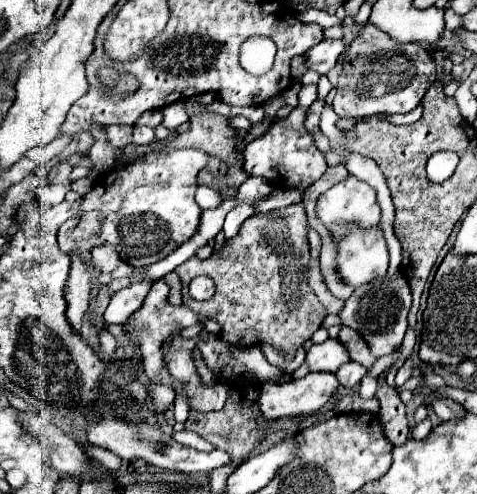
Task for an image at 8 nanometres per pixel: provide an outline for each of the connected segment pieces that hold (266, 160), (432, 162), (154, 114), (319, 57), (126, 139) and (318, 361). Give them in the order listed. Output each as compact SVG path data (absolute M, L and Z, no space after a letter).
M302 85L298 93L298 105L289 113L289 117L277 119L263 137L257 137L245 147L245 171L249 175L259 175L275 185L285 183L287 189L303 191L325 173L325 155L315 147L311 133L303 125L309 106L318 97L317 92L317 85Z
M439 151L433 154L426 165L426 173L427 177L429 177L429 181L433 181L433 183L441 183L441 181L449 179L449 177L453 175L457 163L459 163L459 157L456 153Z
M151 109L151 111L145 111L139 121L135 125L147 125L147 127L157 127L163 119L163 111L161 109Z
M323 39L321 43L317 43L315 47L311 47L311 51L307 51L303 55L305 67L317 71L319 75L325 75L325 73L329 73L335 67L335 63L337 63L339 55L343 53L343 49L345 49L343 41Z
M111 125L105 129L107 133L107 141L111 147L115 149L123 149L125 145L129 145L133 141L133 127L127 127L127 125Z
M327 339L325 343L311 345L311 349L307 351L309 371L335 373L347 361L349 361L349 353L337 339Z

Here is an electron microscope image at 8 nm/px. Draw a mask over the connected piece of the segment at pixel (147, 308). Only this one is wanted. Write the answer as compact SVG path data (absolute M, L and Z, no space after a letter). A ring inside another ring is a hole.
M159 279L159 281L151 287L149 295L145 297L143 307L129 317L129 319L131 319L129 343L135 345L135 347L141 351L141 355L143 355L143 365L145 365L145 375L151 377L151 379L155 379L155 381L167 383L167 385L171 385L171 387L177 391L177 399L175 399L175 421L185 423L185 421L187 421L187 415L189 415L189 403L187 403L187 397L181 393L181 385L177 385L177 381L171 377L171 373L163 367L161 343L163 343L167 337L171 337L171 333L173 333L175 329L185 329L185 327L197 325L197 323L199 323L199 317L185 305L169 305L167 295L169 295L169 285L167 285L163 279Z

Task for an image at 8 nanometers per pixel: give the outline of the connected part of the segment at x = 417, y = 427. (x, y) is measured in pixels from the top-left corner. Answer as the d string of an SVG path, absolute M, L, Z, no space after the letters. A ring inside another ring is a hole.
M429 417L419 421L419 423L415 423L413 429L411 429L411 437L413 439L425 439L429 433L431 433L431 419Z

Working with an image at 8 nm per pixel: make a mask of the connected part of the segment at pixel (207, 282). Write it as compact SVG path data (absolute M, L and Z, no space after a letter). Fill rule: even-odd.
M197 277L191 281L189 285L189 293L193 299L201 301L201 299L209 299L215 293L215 283L209 277Z

